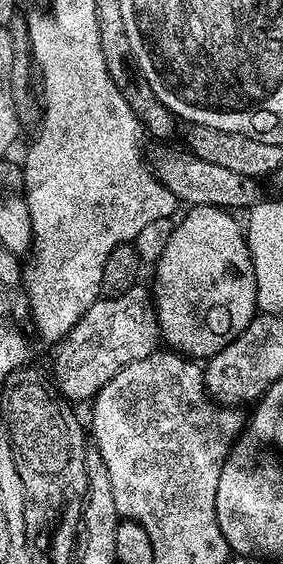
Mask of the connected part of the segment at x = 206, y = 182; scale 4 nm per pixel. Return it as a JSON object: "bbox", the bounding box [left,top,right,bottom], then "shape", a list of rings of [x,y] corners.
{"bbox":[152,151,264,209],"shape":[[[162,151],[152,159],[152,170],[158,180],[178,198],[179,204],[196,207],[224,207],[249,209],[256,203],[263,202],[264,195],[259,180],[249,179],[240,173],[232,173],[232,169],[223,169],[220,165],[212,165],[212,161],[204,161],[182,151]]]}

